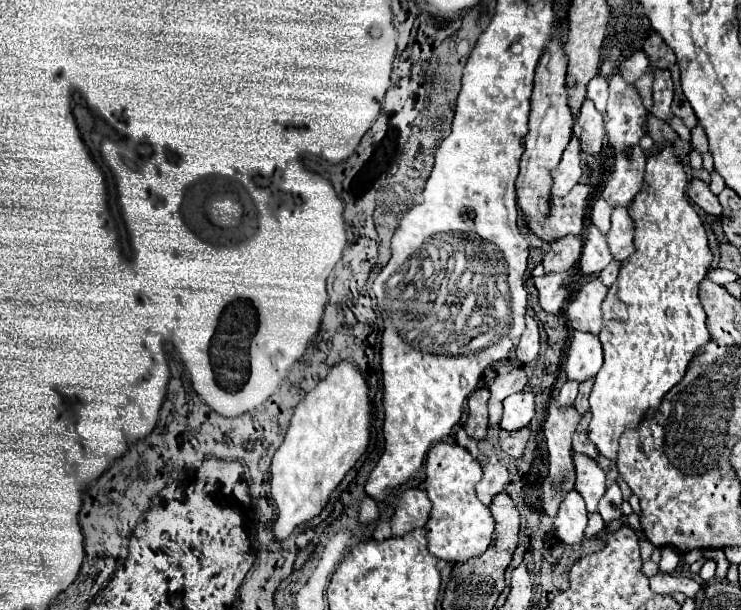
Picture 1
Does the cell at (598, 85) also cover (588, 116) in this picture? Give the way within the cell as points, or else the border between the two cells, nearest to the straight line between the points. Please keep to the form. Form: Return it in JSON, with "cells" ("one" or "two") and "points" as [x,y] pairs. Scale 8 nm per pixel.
{"cells":"two","points":[[586,99],[592,101],[593,105],[595,105],[595,107],[597,108],[597,111],[600,111],[602,114],[605,115]]}

